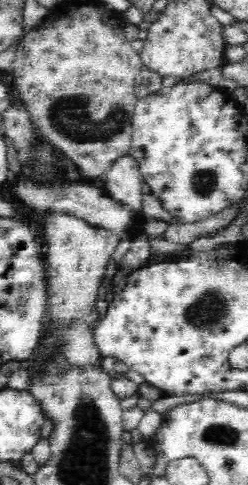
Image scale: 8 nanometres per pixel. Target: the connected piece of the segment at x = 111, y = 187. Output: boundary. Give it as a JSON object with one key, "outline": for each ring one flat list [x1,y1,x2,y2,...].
{"outline":[[127,155,116,160,103,179,106,195,119,204,128,205,135,214,143,211,142,177,133,158]]}

